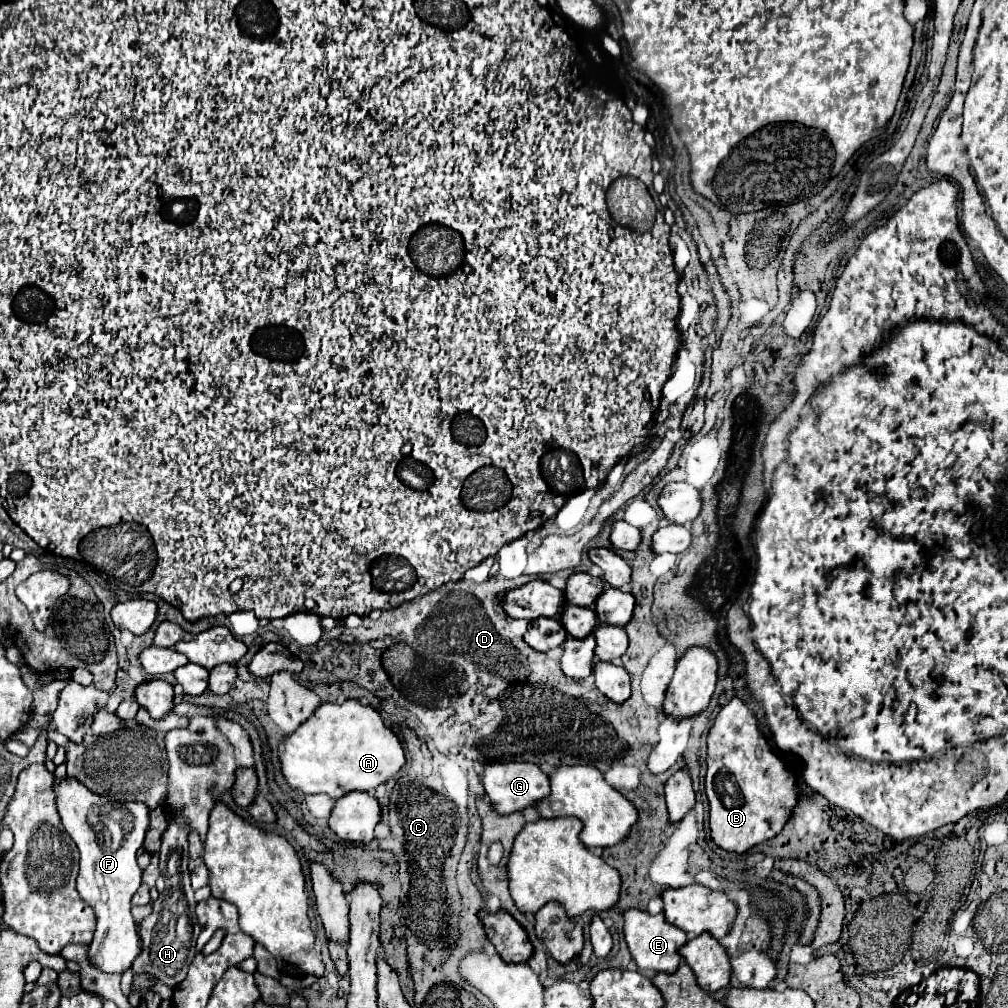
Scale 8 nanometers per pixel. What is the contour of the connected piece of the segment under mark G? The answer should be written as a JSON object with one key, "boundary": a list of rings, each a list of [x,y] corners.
{"boundary":[[[487,763],[483,773],[485,793],[491,797],[491,803],[497,813],[511,815],[527,807],[535,807],[541,799],[549,797],[549,775],[533,763]]]}

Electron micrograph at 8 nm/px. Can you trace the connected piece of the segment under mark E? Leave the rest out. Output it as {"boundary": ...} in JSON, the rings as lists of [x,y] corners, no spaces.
{"boundary":[[[631,909],[623,913],[625,917],[625,941],[629,945],[629,951],[633,955],[633,961],[639,965],[639,969],[649,969],[653,973],[673,973],[681,965],[681,955],[679,947],[687,943],[687,933],[681,931],[679,927],[673,927],[671,923],[665,923],[665,917],[651,915],[641,909]]]}

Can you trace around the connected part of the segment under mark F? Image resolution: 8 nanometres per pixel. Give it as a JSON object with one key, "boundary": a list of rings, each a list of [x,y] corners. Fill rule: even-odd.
{"boundary":[[[67,777],[53,781],[53,791],[61,821],[81,853],[77,891],[97,917],[95,937],[89,945],[89,963],[103,973],[123,975],[131,969],[133,959],[141,955],[141,937],[131,915],[131,897],[141,885],[137,849],[143,845],[149,827],[149,809],[145,803],[117,803],[95,795],[77,779]]]}

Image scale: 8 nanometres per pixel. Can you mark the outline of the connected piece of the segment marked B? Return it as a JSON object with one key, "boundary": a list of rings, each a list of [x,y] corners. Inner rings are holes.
{"boundary":[[[733,697],[717,715],[711,725],[707,737],[707,775],[705,775],[705,791],[709,799],[709,827],[713,841],[725,849],[735,853],[745,853],[757,843],[763,843],[775,837],[797,805],[797,783],[795,773],[789,767],[789,761],[769,745],[765,735],[759,731],[757,717],[747,707],[741,697]]]}

